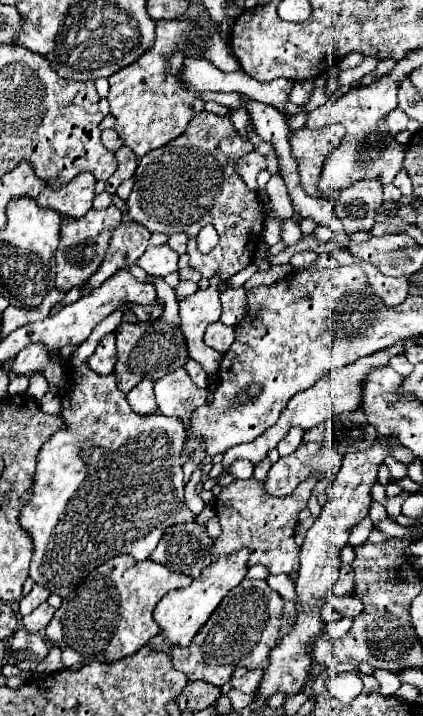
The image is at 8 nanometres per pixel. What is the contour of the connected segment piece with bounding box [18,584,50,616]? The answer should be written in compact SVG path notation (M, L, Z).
M34 586L32 588L32 592L30 594L26 594L22 600L20 600L20 608L18 608L18 612L22 614L22 616L26 616L26 614L30 614L32 610L36 610L42 602L46 602L48 600L48 596L50 596L50 592L46 590L46 588L42 588L42 586Z

